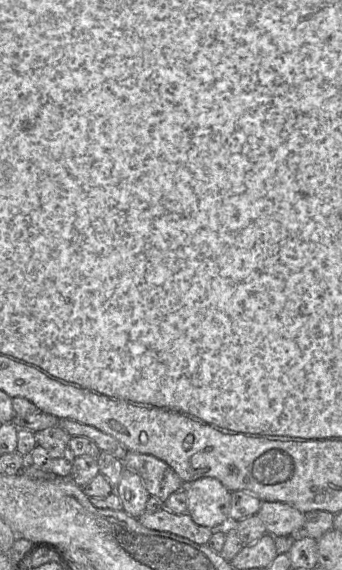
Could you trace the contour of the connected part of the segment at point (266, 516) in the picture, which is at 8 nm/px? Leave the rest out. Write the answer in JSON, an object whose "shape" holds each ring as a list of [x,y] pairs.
{"shape":[[[262,502],[256,514],[264,523],[267,534],[274,537],[302,535],[305,513],[282,502]]]}

